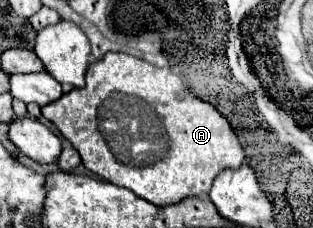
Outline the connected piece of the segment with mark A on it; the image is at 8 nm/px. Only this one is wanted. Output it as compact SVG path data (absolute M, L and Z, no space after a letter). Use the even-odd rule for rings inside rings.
M106 53L102 59L90 63L86 71L86 87L72 89L58 101L44 105L42 115L50 119L74 145L86 169L118 187L132 189L138 197L158 207L178 203L186 197L204 195L210 191L212 181L220 171L238 169L242 165L242 147L226 117L222 117L210 103L188 91L182 79L172 73L172 69L160 69L126 53ZM114 91L132 93L144 99L162 117L164 129L172 139L166 159L142 167L130 167L116 161L96 127L96 109Z

